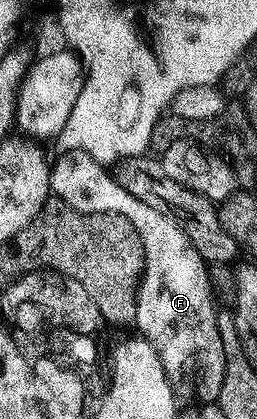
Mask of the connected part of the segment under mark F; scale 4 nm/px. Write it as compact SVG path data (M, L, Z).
M68 149L58 154L59 158L51 161L51 192L60 197L69 207L77 207L77 211L86 213L116 213L125 215L133 227L137 227L137 235L141 235L143 244L143 280L139 282L137 295L137 315L134 328L140 329L142 340L148 341L157 351L161 359L161 367L165 367L165 375L169 379L176 398L189 401L187 403L215 403L221 395L221 383L225 383L225 347L221 343L221 335L217 327L217 305L213 300L211 284L207 278L208 262L197 255L195 244L188 239L185 231L169 215L161 215L153 207L141 203L134 195L129 195L121 183L117 183L112 170L104 162L95 161L93 155L85 155L85 151Z

